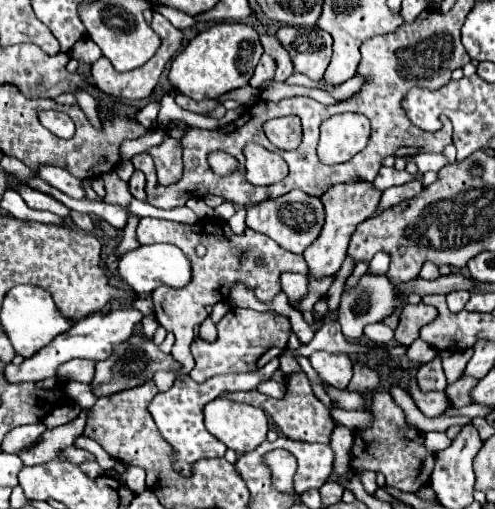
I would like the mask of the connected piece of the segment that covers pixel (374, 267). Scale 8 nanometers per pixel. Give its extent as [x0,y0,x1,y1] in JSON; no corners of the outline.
[368,253,390,275]

